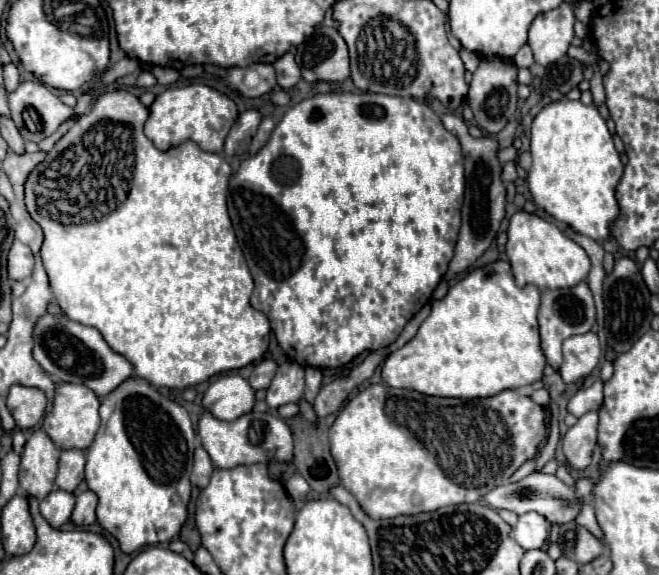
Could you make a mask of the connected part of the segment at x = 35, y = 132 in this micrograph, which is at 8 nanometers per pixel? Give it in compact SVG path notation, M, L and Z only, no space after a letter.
M24 81L24 83L20 83L16 87L16 91L10 93L8 107L10 107L12 121L20 129L20 135L26 141L34 141L34 143L40 143L42 139L50 137L64 121L68 121L70 117L78 115L78 111L74 107L66 107L48 87L44 87L38 81Z

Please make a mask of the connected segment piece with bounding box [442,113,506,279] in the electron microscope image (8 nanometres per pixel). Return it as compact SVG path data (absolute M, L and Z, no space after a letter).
M448 113L442 115L444 127L458 137L464 153L464 167L466 167L466 195L464 195L464 207L462 207L462 229L456 243L454 259L450 261L450 269L446 273L446 279L454 279L460 271L464 271L468 265L472 265L494 241L500 223L506 215L506 187L502 183L502 163L498 161L498 141L492 135L472 137L468 133L466 123Z

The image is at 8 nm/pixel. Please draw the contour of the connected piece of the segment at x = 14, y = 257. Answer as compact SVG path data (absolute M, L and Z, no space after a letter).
M14 241L10 253L8 253L8 275L14 281L24 281L32 275L32 267L34 267L34 257L28 245Z

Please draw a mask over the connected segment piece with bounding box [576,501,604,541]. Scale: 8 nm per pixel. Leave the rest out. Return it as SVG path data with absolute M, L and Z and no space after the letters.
M582 503L582 507L580 507L580 513L576 515L576 523L580 523L580 525L586 525L586 529L592 533L592 535L596 535L600 541L602 541L602 531L600 531L600 527L598 527L598 523L596 523L596 517L594 517L594 509L592 509L592 505L590 503Z

